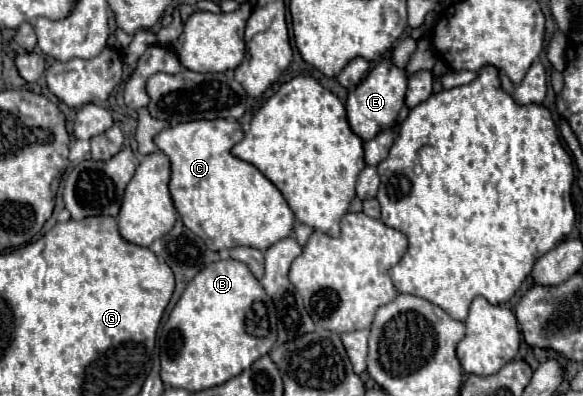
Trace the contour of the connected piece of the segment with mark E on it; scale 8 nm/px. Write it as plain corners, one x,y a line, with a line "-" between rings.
391,59
381,61
377,67
373,67
373,71
369,71
369,75
353,91
349,91
345,109
347,109
347,121
351,131
361,141
369,141
377,137
377,133
389,129
395,123
401,107
405,105
405,91
407,91
405,71
395,67

